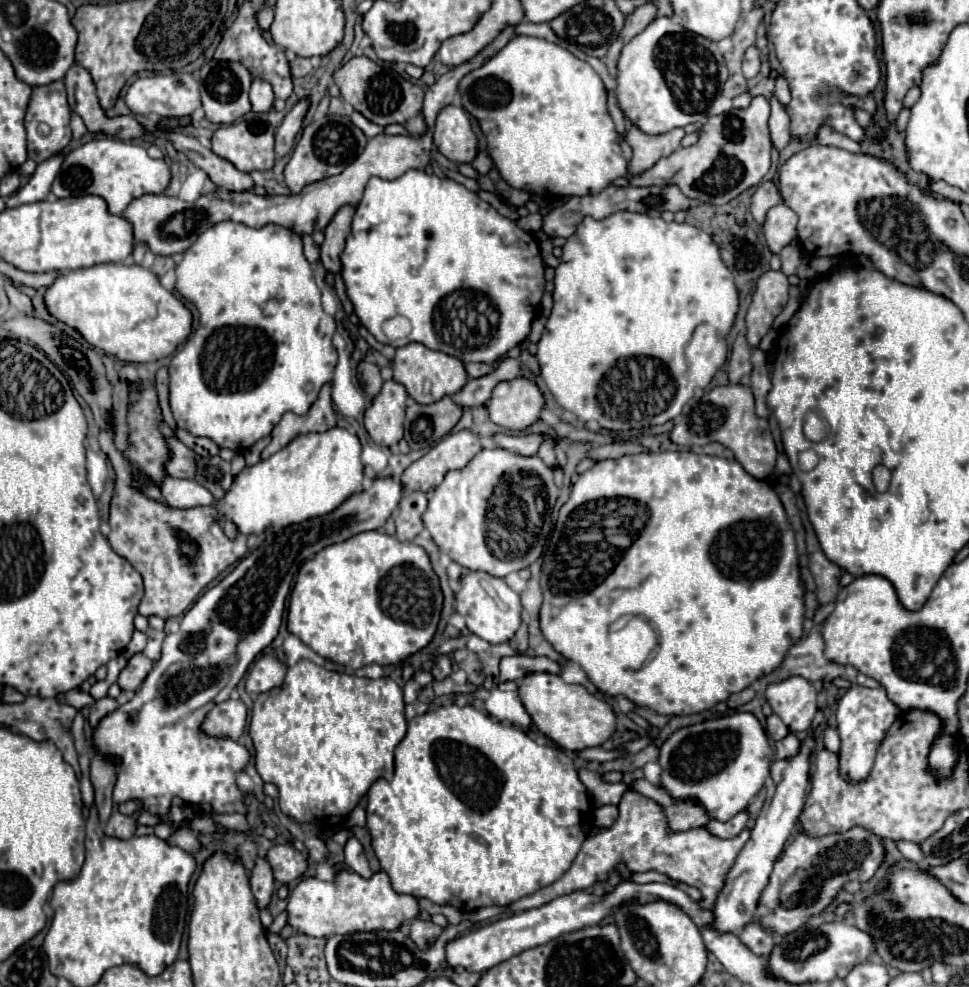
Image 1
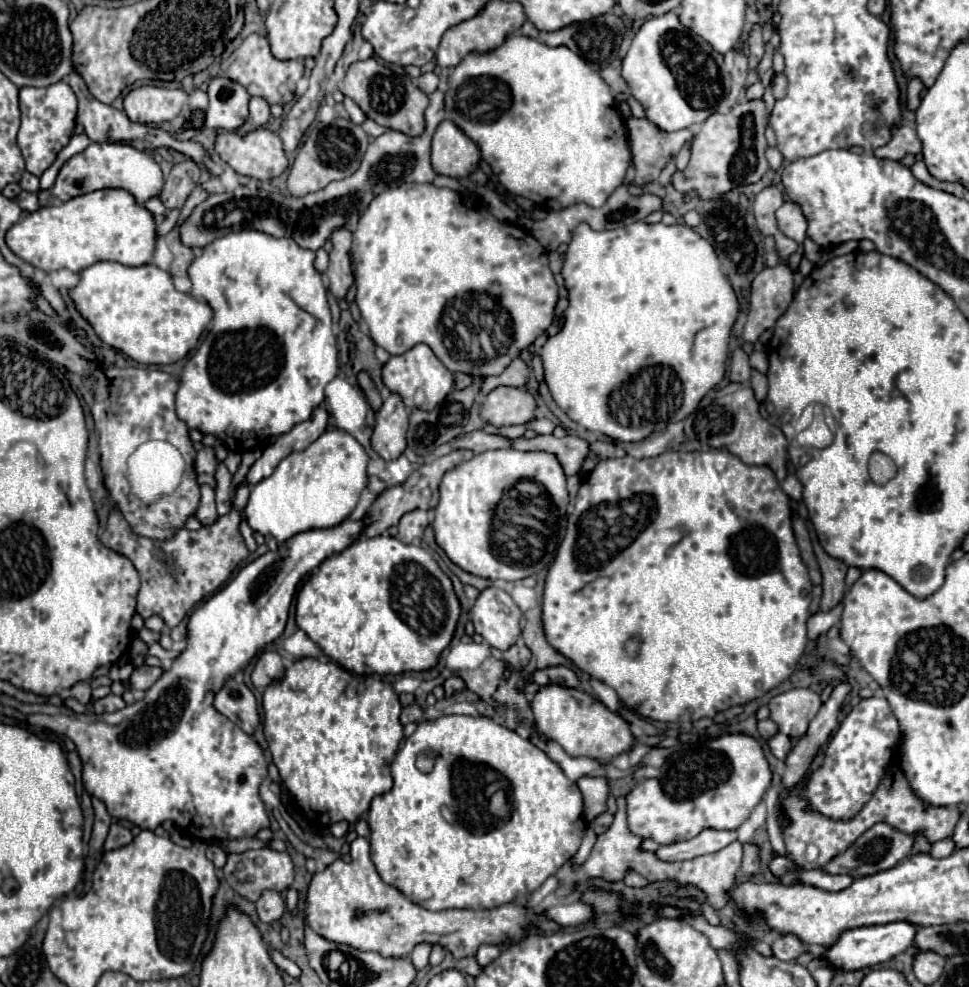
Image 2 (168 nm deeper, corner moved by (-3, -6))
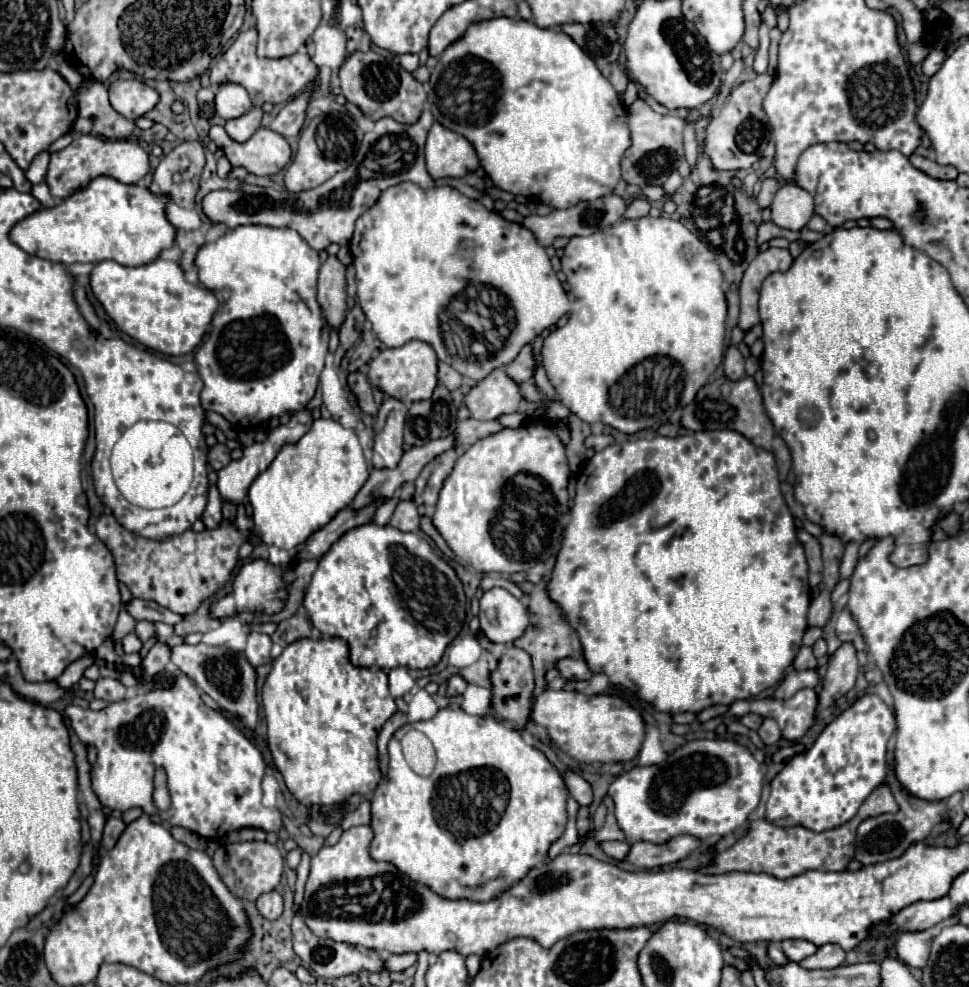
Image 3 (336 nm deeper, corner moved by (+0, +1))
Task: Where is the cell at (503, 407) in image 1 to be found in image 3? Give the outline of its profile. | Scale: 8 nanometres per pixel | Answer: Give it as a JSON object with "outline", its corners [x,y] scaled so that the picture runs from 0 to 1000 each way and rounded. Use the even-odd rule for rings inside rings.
{"outline":[[[518,372],[489,390],[479,402],[479,408],[489,425],[514,425],[516,420],[533,418],[537,406],[539,400],[535,390],[524,384]]]}

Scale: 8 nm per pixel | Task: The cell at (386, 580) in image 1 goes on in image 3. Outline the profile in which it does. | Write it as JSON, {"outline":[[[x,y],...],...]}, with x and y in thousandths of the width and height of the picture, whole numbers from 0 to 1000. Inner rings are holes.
{"outline":[[[380,530],[380,532],[372,532],[363,538],[357,538],[341,556],[338,560],[332,562],[332,566],[328,568],[328,576],[324,579],[322,583],[322,589],[316,597],[316,605],[314,605],[314,617],[316,617],[316,623],[320,627],[320,631],[330,637],[334,643],[341,643],[341,645],[353,645],[355,649],[359,649],[361,653],[361,668],[365,674],[369,676],[392,676],[392,678],[407,678],[407,676],[423,676],[423,678],[442,678],[442,676],[448,676],[454,668],[456,668],[456,662],[454,656],[462,656],[462,651],[477,639],[477,631],[481,627],[481,603],[479,603],[479,597],[477,597],[477,591],[471,583],[471,579],[460,570],[456,568],[444,554],[444,550],[433,542],[433,540],[417,540],[409,534],[402,534],[402,532],[396,532],[396,534],[390,534],[386,530]]]}

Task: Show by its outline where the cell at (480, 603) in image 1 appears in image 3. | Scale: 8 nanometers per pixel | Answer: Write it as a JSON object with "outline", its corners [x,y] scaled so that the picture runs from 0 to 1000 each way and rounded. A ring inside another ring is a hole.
{"outline":[[[510,595],[495,607],[495,637],[508,651],[528,651],[547,635],[545,617],[522,597]]]}

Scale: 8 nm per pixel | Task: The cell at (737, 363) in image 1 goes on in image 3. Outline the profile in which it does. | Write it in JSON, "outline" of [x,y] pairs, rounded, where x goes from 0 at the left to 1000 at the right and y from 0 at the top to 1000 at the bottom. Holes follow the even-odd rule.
{"outline":[[[751,352],[747,360],[747,380],[755,386],[764,386],[768,382],[768,362],[760,352]]]}

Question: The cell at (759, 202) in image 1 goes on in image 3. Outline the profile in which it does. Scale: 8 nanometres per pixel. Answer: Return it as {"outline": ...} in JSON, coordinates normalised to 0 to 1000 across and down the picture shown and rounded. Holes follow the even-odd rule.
{"outline":[[[797,179],[797,181],[788,181],[786,183],[786,194],[784,194],[784,198],[780,200],[780,204],[782,204],[782,208],[788,212],[788,210],[793,210],[795,206],[797,206],[797,202],[799,202],[799,198],[801,198],[801,194],[805,191],[805,185]]]}

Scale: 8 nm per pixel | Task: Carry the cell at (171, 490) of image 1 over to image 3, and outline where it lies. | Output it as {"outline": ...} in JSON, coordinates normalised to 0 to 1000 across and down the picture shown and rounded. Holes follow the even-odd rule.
{"outline":[[[219,491],[217,499],[215,499],[215,512],[211,516],[208,528],[213,532],[213,536],[223,536],[229,530],[229,504],[225,499],[225,495]]]}

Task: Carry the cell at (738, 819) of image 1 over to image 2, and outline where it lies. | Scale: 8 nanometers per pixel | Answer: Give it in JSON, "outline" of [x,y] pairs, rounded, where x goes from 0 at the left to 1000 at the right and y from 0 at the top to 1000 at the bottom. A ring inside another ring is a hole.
{"outline":[[[725,841],[717,849],[682,857],[676,865],[682,871],[688,871],[688,873],[713,871],[713,869],[719,869],[719,867],[725,867],[725,865],[742,863],[744,859],[752,857],[759,851],[761,851],[761,841],[748,841],[748,843],[744,843],[744,841]]]}

